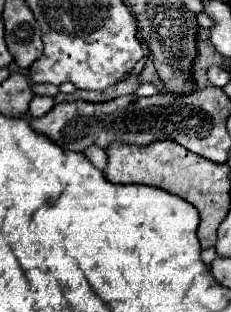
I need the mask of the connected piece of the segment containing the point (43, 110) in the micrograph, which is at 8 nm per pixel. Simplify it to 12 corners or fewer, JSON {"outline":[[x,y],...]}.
{"outline":[[33,96],[29,116],[43,116],[53,108],[49,96]]}

